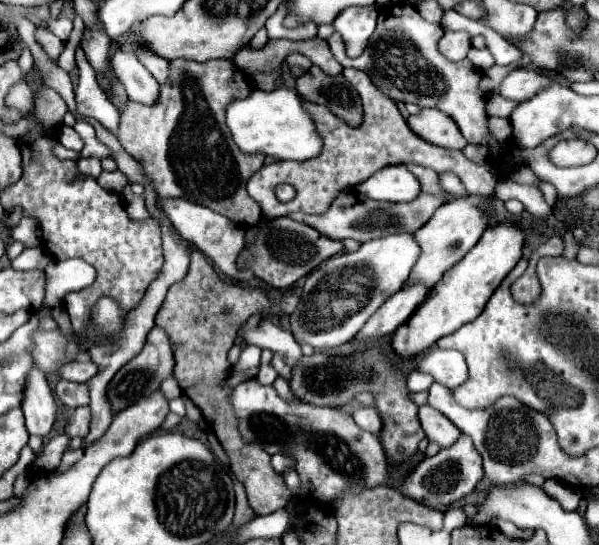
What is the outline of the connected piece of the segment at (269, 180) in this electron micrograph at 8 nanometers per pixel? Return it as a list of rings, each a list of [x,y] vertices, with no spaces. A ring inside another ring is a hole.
[[[344,68],[342,75],[358,92],[361,102],[364,102],[364,122],[358,128],[352,128],[352,126],[340,122],[340,118],[332,116],[332,112],[326,110],[324,106],[316,106],[310,102],[310,112],[316,118],[316,128],[320,130],[320,134],[324,138],[324,150],[320,156],[316,156],[312,160],[303,162],[283,160],[274,162],[274,164],[266,164],[248,180],[248,186],[246,186],[248,194],[260,204],[264,216],[280,218],[280,216],[288,216],[292,212],[324,214],[330,208],[330,204],[334,202],[334,198],[344,188],[348,188],[348,186],[352,188],[352,186],[364,182],[376,170],[380,170],[384,166],[408,164],[408,162],[432,168],[438,174],[454,172],[466,186],[468,194],[480,194],[480,196],[494,194],[494,186],[498,182],[498,174],[496,174],[494,166],[490,166],[490,164],[478,166],[478,164],[470,162],[460,150],[444,150],[438,146],[430,146],[428,142],[424,142],[422,138],[418,138],[416,134],[410,132],[406,120],[402,118],[402,114],[396,108],[396,104],[392,102],[392,98],[388,98],[386,94],[380,94],[380,90],[376,90],[376,86],[372,86],[372,80],[368,78],[368,74],[364,74],[362,70]],[[278,184],[292,184],[298,192],[296,198],[288,204],[278,202],[274,196],[274,188]]]

